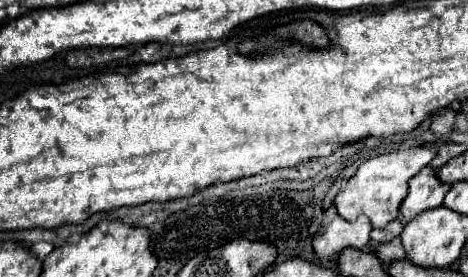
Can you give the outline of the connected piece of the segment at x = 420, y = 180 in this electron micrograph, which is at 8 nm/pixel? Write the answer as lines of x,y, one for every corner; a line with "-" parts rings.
429,166
423,168
409,182
407,196
405,196
405,200
403,200
401,208
399,208
401,220
407,224
415,216
419,216
421,212
425,212
429,208
435,208
435,206
441,206
447,190
449,190
449,184
441,184
437,180
435,172

